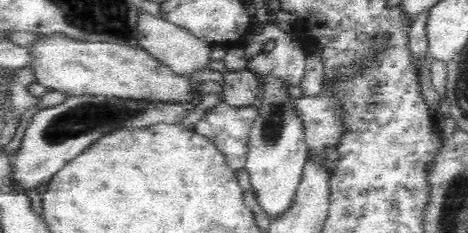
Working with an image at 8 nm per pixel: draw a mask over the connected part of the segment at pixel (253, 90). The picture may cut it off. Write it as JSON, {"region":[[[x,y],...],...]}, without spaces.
{"region":[[[250,69],[228,72],[221,87],[222,101],[236,108],[250,106],[260,99],[260,89],[261,80]]]}

